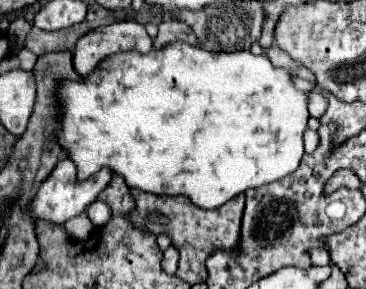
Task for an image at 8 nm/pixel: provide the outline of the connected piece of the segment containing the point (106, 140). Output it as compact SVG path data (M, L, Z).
M170 43L160 51L152 49L148 55L136 55L136 51L128 51L124 55L112 55L108 63L100 63L100 71L82 77L82 81L60 83L60 87L56 87L56 103L60 103L60 127L56 129L56 139L62 151L74 161L78 181L84 181L96 171L108 167L112 173L122 175L126 183L134 189L142 189L156 195L186 195L194 205L204 209L216 209L226 201L230 201L234 195L244 193L246 189L256 189L290 175L292 171L296 171L304 155L302 135L306 131L308 121L306 93L294 89L292 77L284 69L272 67L266 55L252 55L250 51L212 53L188 43Z

